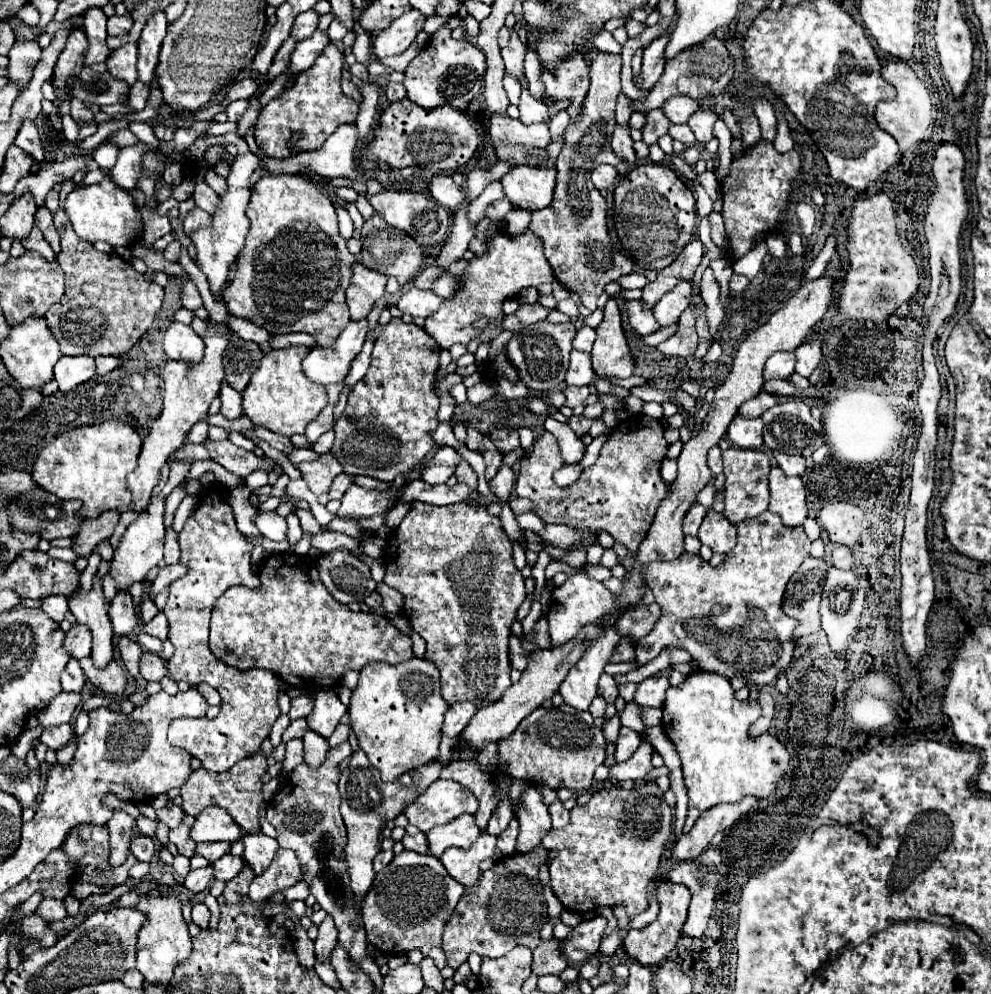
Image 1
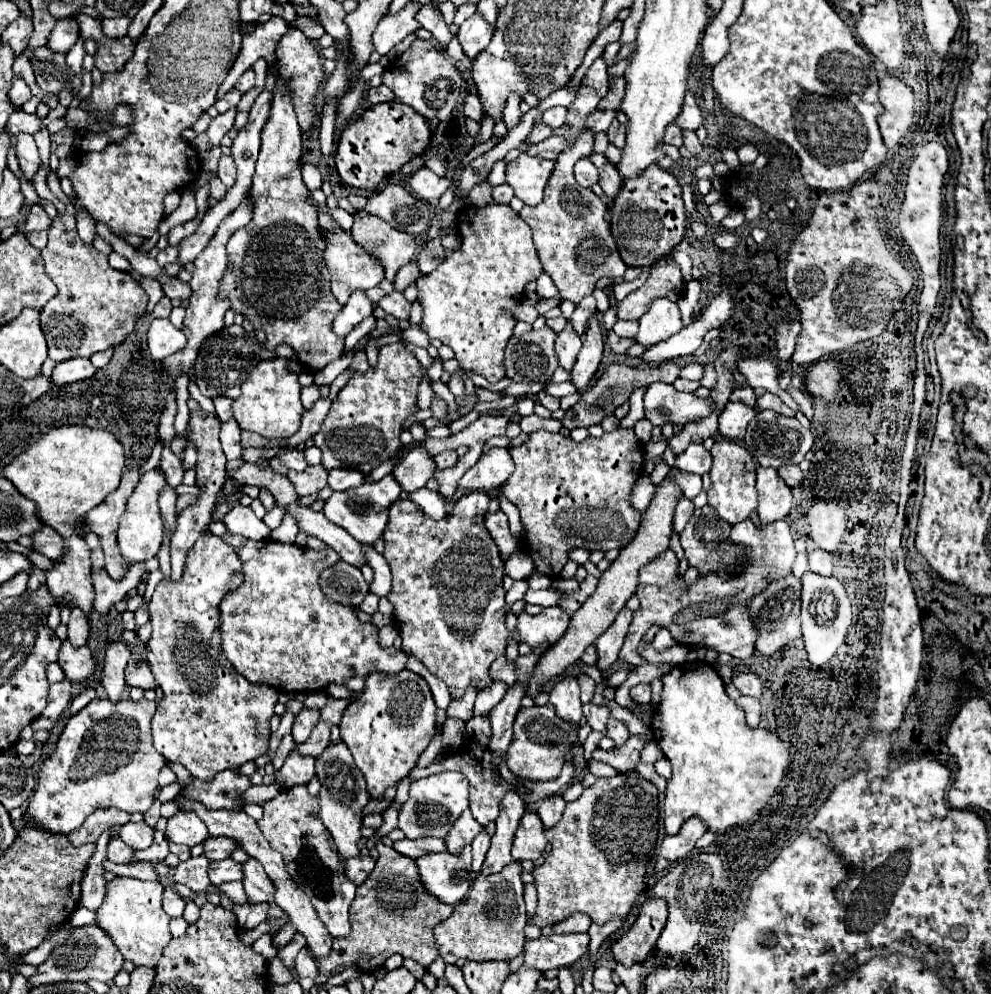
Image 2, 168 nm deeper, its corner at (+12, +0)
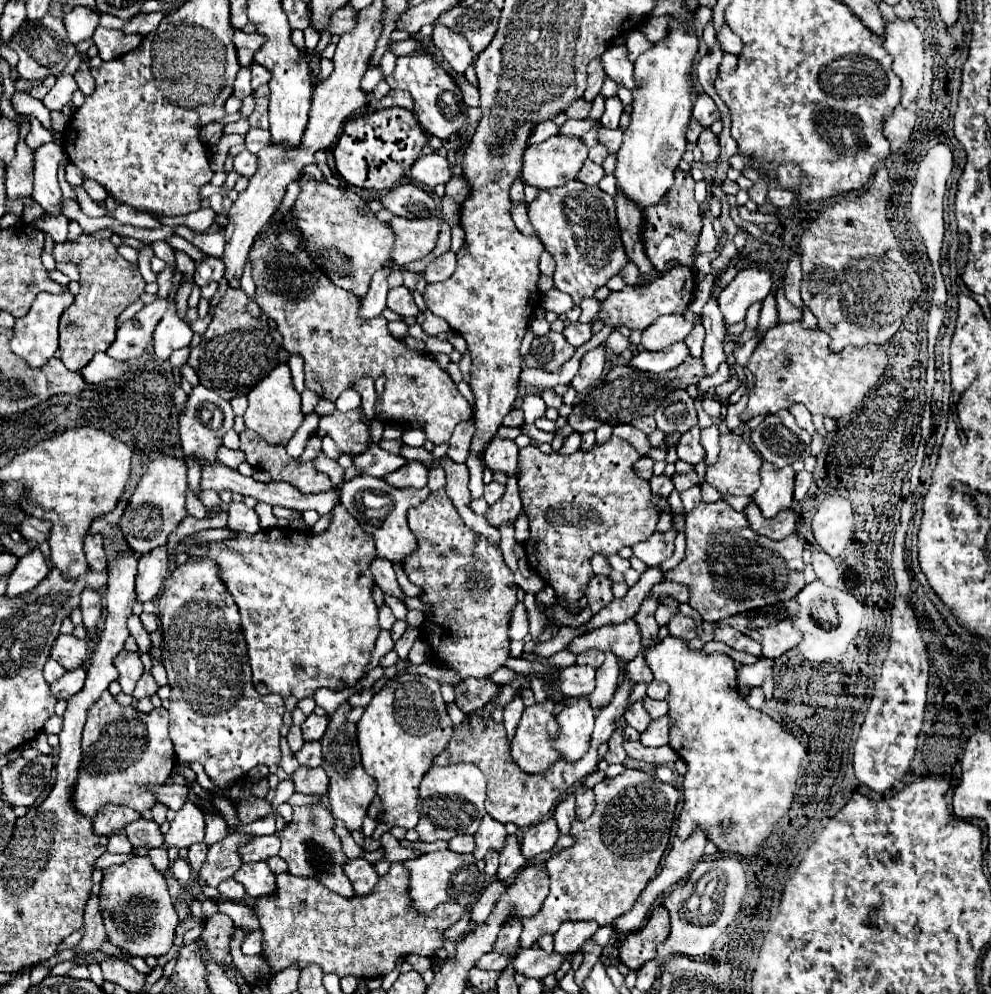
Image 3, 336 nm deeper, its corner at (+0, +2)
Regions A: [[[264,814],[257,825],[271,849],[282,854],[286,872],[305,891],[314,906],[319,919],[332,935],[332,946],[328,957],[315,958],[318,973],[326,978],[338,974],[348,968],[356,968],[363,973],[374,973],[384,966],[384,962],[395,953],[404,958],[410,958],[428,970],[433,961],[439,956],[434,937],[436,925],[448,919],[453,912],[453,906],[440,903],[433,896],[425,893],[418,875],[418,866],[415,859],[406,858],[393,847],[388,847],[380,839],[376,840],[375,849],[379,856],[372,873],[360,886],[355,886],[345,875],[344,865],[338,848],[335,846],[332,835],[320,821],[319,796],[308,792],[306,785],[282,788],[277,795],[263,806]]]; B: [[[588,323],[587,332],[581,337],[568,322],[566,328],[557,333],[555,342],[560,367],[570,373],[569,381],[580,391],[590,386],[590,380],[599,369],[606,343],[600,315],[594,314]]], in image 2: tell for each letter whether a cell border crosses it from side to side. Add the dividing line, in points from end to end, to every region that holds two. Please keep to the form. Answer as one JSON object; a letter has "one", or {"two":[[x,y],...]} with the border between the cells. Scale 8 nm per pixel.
{"A":{"two":[[357,886],[348,909],[349,933],[333,938]]},"B":{"two":[[582,337],[581,346],[569,372]]}}

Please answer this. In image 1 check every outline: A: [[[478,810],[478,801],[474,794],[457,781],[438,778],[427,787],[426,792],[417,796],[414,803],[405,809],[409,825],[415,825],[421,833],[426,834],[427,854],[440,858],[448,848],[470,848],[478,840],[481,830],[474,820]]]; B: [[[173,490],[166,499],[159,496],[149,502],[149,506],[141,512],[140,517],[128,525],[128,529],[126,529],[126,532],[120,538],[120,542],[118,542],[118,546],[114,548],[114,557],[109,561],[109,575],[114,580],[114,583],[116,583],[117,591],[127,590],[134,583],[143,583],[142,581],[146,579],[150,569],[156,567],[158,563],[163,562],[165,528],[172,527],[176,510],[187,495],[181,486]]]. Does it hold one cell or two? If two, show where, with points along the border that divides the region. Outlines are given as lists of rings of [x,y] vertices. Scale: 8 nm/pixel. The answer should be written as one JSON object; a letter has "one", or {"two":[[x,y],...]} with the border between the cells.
{"A":{"two":[[473,814],[461,814],[447,822],[437,824],[424,833]]},"B":{"two":[[165,499],[162,517],[165,527]]}}

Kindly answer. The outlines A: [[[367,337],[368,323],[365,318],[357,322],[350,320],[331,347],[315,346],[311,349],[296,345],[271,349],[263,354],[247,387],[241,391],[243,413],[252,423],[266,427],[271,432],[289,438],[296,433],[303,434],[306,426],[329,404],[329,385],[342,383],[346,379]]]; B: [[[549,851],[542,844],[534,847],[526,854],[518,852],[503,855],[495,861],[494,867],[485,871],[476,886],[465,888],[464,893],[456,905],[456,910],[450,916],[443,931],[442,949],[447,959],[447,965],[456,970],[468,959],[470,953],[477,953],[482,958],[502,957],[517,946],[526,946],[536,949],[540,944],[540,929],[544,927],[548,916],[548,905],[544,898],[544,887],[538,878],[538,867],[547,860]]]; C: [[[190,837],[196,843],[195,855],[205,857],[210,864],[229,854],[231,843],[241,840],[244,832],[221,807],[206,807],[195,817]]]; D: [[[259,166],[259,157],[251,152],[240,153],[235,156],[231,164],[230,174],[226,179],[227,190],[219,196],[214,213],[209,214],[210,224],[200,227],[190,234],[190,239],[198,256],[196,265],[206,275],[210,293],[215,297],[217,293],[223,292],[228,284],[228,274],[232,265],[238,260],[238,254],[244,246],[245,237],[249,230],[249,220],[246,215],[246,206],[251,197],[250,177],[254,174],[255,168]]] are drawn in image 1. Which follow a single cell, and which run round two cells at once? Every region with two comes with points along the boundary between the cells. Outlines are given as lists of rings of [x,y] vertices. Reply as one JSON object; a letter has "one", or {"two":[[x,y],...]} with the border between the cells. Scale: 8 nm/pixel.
{"A":{"two":[[311,349],[301,361],[301,370],[309,380],[321,384],[327,389]]},"B":"one","C":{"two":[[196,843],[220,840],[230,843]]},"D":"one"}

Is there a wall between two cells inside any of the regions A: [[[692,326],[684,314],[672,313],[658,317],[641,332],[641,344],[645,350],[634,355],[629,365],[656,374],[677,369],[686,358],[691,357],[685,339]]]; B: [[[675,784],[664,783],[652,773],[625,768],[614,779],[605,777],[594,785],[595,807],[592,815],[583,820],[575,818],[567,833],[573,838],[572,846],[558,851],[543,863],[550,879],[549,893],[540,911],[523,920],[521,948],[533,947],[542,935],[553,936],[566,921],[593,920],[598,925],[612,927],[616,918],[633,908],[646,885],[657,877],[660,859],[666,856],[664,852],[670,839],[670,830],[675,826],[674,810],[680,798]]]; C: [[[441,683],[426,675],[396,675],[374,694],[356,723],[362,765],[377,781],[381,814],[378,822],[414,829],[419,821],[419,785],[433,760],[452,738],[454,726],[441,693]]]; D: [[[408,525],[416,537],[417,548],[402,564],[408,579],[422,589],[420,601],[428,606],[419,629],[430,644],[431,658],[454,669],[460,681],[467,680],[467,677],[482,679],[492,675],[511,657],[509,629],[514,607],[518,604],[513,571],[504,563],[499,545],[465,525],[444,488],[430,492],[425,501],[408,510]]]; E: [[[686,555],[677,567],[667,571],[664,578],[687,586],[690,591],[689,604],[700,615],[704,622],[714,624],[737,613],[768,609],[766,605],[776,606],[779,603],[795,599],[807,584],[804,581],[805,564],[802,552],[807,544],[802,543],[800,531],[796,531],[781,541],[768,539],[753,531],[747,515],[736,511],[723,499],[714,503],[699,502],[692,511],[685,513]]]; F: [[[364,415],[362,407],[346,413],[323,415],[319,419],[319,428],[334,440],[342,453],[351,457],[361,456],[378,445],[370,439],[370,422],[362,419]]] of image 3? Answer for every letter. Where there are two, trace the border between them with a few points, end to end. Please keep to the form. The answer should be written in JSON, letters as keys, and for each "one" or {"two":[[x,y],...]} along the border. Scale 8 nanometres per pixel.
{"A":{"two":[[684,340],[678,340],[659,350],[644,350]]},"B":"one","C":"one","D":"one","E":"one","F":"one"}

